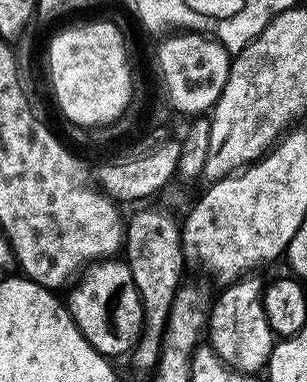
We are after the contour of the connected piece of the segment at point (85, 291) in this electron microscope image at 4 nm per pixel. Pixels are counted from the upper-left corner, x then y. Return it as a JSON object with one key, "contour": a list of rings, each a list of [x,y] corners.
{"contour":[[[101,260],[89,265],[68,292],[68,298],[66,297],[68,311],[78,324],[84,339],[99,354],[105,356],[127,355],[138,341],[140,329],[143,328],[142,300],[127,262]]]}

